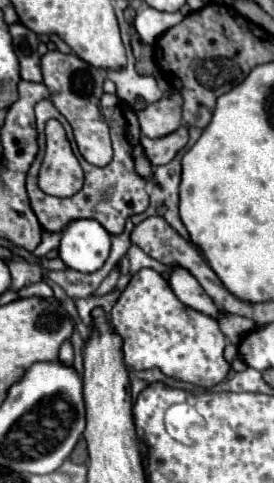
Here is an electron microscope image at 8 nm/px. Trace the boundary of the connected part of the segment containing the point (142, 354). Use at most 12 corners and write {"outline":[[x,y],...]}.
{"outline":[[136,272],[110,322],[126,366],[212,388],[230,364],[214,318]]}

